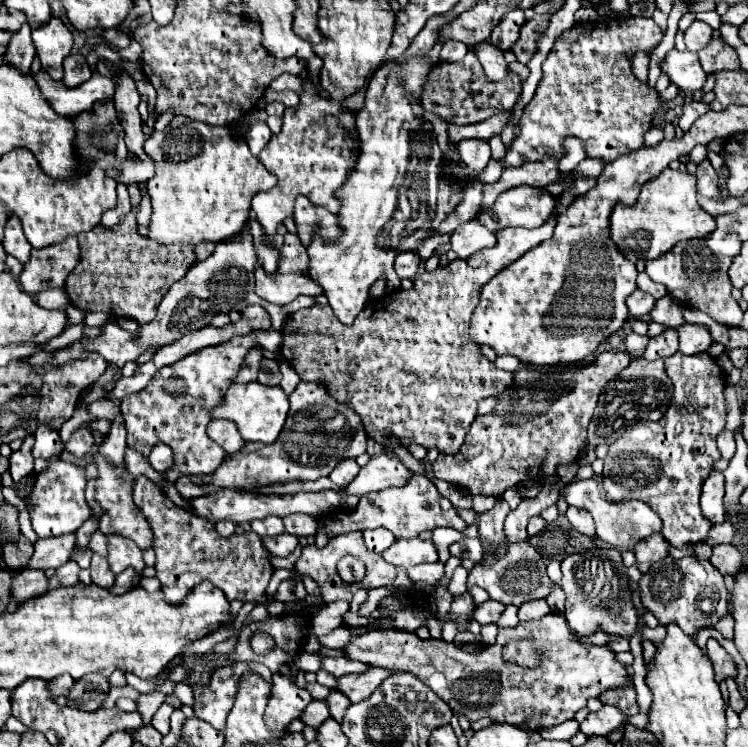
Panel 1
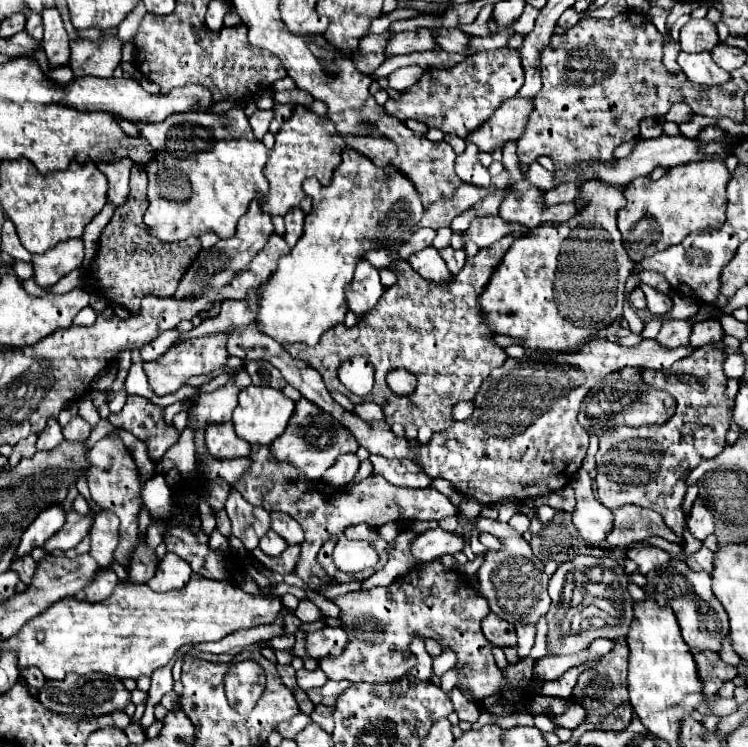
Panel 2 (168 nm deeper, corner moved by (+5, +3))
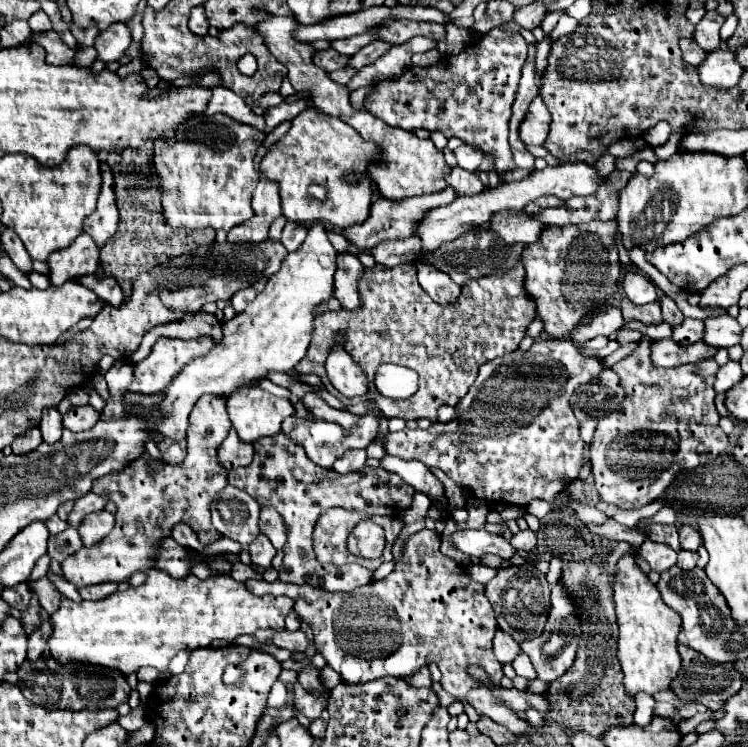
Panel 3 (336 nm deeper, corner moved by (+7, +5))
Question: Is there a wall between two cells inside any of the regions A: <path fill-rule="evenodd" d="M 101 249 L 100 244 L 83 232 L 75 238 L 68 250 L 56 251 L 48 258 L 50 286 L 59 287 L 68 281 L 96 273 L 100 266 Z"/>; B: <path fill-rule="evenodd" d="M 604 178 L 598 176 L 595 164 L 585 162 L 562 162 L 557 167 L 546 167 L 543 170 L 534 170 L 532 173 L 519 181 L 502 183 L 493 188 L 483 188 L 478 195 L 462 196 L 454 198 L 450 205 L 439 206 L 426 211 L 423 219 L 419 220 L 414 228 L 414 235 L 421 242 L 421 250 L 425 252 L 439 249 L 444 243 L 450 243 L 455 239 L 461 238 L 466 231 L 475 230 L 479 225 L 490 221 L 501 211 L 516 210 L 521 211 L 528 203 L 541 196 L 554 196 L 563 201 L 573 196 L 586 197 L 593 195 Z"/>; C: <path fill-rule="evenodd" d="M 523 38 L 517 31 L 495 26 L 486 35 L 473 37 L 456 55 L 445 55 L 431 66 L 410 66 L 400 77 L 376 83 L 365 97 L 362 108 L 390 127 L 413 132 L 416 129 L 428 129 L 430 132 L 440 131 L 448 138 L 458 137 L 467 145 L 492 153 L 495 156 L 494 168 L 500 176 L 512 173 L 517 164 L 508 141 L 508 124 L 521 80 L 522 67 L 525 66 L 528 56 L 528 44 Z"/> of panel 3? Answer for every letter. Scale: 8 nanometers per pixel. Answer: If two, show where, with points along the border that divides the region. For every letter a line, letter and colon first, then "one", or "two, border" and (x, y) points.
A: one
B: one
C: one

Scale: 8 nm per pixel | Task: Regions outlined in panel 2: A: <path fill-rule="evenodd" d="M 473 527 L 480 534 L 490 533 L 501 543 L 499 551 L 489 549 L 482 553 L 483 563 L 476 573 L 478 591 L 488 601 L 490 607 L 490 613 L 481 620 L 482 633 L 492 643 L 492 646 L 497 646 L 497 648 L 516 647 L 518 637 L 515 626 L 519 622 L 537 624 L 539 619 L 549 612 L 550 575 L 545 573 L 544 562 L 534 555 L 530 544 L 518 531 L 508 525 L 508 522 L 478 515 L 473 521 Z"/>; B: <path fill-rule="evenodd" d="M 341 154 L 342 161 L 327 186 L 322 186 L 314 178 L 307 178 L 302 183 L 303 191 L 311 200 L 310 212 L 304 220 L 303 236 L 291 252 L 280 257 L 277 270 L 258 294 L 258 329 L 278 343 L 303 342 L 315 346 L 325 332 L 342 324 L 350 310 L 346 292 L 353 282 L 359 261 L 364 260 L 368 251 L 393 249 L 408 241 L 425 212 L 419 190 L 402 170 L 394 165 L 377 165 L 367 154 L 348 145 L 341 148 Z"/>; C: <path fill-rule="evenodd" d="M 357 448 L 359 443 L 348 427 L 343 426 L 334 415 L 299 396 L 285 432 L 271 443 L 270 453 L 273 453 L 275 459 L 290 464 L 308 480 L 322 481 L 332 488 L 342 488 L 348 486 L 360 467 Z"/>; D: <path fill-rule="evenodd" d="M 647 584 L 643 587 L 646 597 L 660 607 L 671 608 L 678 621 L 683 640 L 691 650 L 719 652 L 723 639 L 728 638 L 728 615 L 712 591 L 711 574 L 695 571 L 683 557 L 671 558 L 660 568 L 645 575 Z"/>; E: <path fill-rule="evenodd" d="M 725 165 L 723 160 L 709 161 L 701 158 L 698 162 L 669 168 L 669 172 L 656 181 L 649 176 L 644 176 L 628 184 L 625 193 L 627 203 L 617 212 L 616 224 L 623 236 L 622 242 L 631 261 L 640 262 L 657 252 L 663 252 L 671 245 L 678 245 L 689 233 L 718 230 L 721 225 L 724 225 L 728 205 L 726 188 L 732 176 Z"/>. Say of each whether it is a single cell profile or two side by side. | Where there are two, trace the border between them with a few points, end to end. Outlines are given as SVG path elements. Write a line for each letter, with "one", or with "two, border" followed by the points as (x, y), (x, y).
A: two, border (490, 612), (503, 617), (514, 626)
B: one
C: two, border (355, 453), (346, 452), (341, 454), (323, 473), (321, 480)
D: one
E: one

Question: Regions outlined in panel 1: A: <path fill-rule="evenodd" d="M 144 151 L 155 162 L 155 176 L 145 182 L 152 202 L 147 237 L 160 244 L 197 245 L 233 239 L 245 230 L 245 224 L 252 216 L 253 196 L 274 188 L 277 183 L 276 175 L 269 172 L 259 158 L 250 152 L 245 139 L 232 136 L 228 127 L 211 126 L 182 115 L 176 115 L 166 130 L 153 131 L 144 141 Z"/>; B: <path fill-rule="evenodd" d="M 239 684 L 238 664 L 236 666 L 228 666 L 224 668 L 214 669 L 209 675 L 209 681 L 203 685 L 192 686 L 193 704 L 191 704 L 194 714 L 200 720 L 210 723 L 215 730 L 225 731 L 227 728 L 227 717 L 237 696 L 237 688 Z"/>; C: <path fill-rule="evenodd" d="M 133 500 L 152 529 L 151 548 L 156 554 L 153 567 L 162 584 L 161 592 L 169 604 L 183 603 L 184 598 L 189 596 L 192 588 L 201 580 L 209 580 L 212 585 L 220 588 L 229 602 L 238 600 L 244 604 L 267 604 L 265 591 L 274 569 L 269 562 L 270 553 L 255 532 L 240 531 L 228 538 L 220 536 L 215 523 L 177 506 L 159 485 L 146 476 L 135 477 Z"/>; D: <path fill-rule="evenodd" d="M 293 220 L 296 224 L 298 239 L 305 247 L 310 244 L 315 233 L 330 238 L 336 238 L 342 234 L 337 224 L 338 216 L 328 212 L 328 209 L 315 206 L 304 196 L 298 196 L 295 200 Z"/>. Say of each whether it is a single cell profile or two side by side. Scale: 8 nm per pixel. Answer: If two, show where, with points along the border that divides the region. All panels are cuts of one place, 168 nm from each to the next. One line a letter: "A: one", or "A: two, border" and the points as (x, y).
A: one
B: one
C: one
D: one

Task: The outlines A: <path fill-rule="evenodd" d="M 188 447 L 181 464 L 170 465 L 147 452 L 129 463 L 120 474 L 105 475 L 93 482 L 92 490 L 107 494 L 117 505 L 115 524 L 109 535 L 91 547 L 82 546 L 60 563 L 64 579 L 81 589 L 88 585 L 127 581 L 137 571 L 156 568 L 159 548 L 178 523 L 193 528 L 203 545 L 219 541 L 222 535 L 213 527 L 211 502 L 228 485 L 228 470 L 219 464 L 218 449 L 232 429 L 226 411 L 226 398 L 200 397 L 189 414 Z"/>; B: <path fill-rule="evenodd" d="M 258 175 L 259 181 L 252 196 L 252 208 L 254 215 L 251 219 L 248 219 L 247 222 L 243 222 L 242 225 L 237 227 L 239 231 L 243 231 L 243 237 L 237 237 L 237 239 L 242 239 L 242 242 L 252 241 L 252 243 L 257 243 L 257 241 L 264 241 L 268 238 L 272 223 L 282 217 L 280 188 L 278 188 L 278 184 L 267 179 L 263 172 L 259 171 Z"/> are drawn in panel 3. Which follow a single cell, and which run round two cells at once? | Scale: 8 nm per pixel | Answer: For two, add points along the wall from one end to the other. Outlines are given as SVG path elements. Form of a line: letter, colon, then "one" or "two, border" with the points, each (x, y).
A: one
B: one

